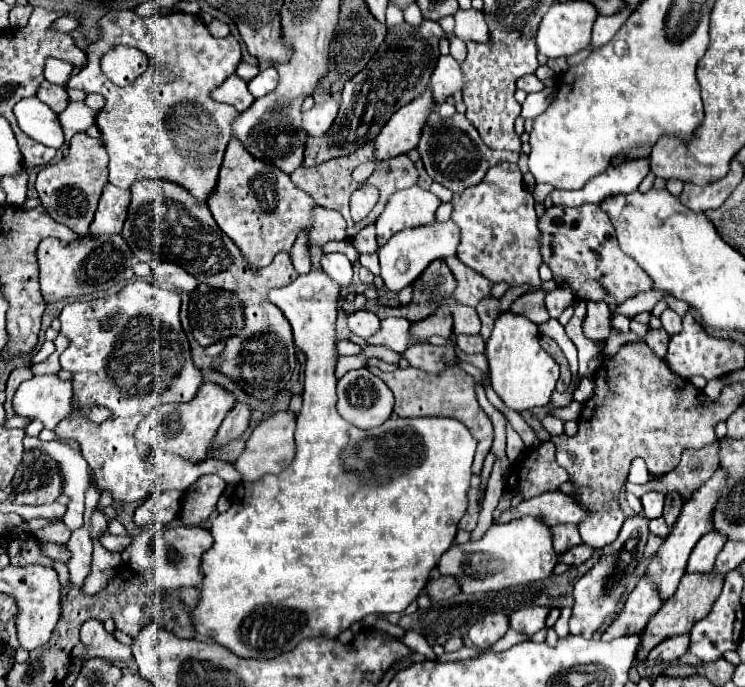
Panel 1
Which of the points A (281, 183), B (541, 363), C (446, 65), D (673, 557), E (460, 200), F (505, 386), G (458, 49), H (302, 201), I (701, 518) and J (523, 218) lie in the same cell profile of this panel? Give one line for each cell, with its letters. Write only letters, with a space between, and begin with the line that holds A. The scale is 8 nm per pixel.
A H
B F
C
D I
E J
G

